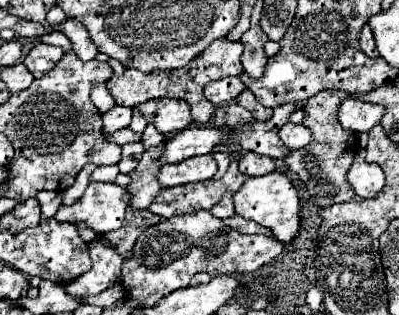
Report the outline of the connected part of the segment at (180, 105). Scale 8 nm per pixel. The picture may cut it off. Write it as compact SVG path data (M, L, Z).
M151 99L137 105L137 111L147 119L147 123L155 125L155 129L163 135L183 131L191 125L189 105L181 99Z

